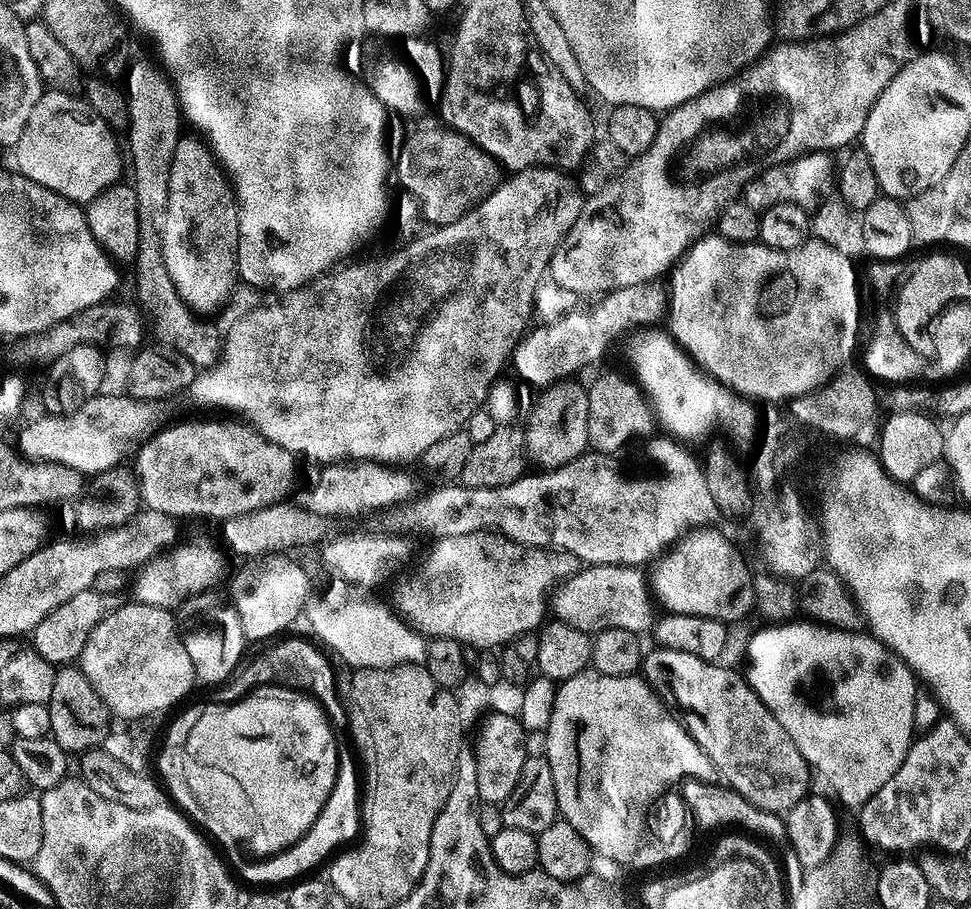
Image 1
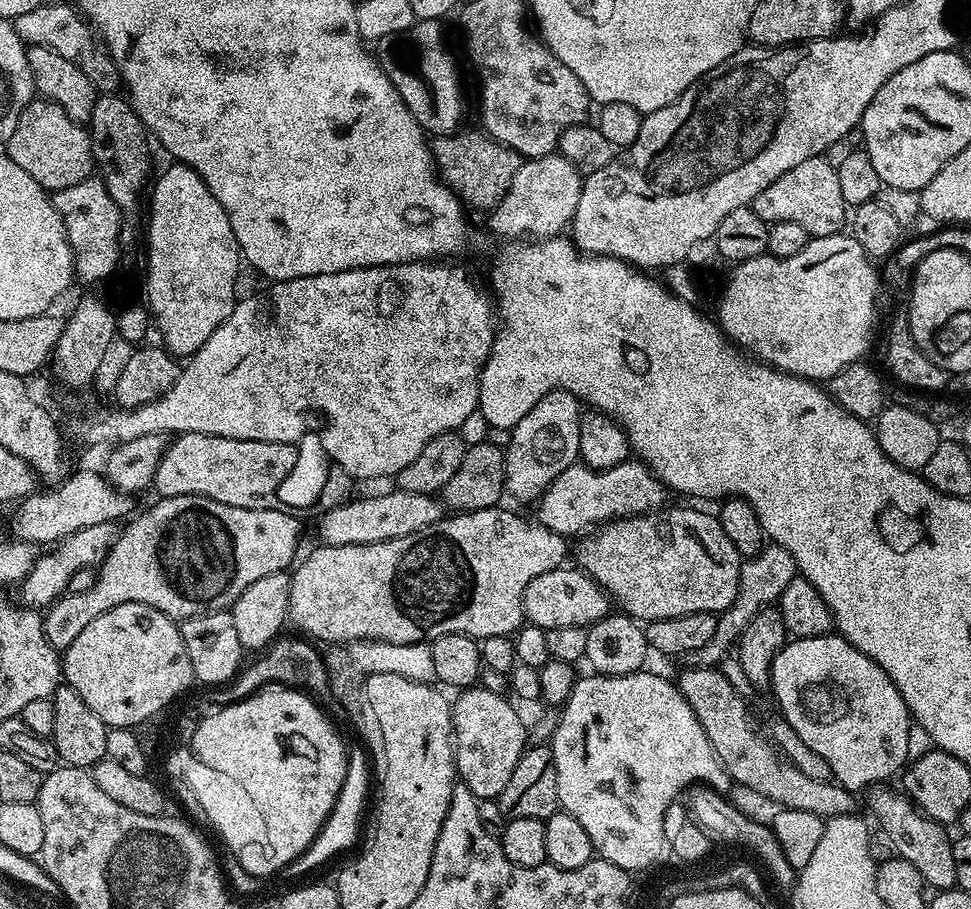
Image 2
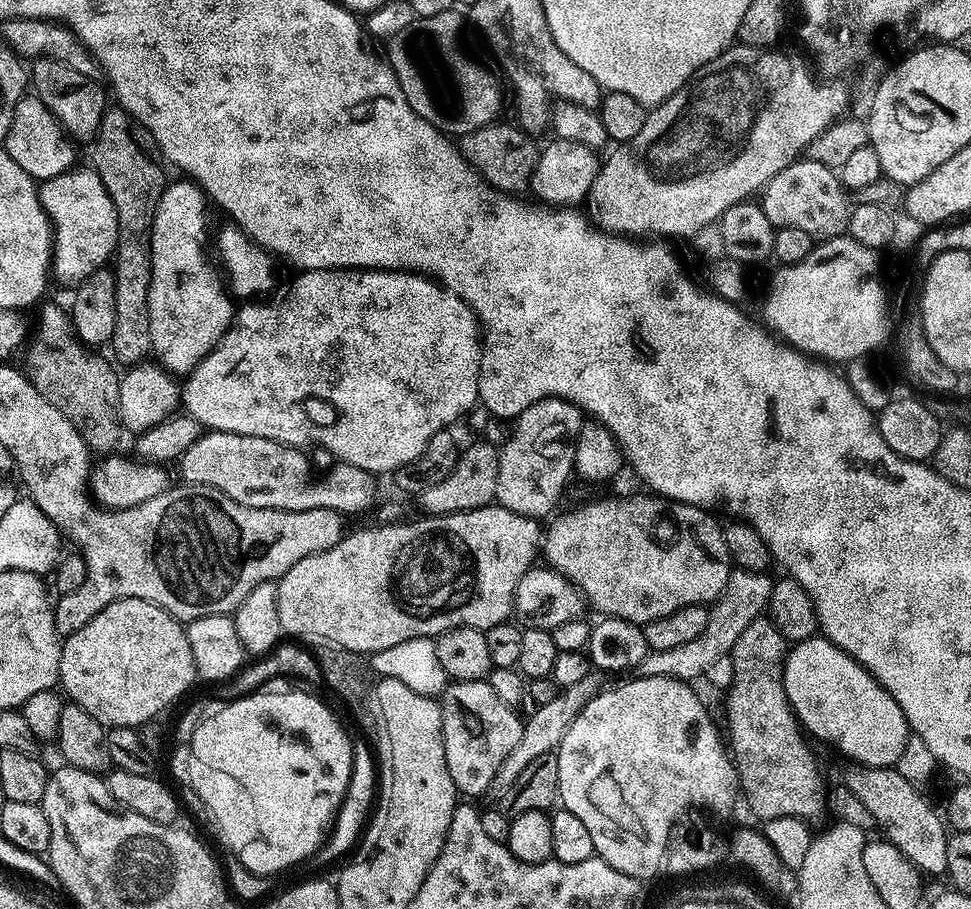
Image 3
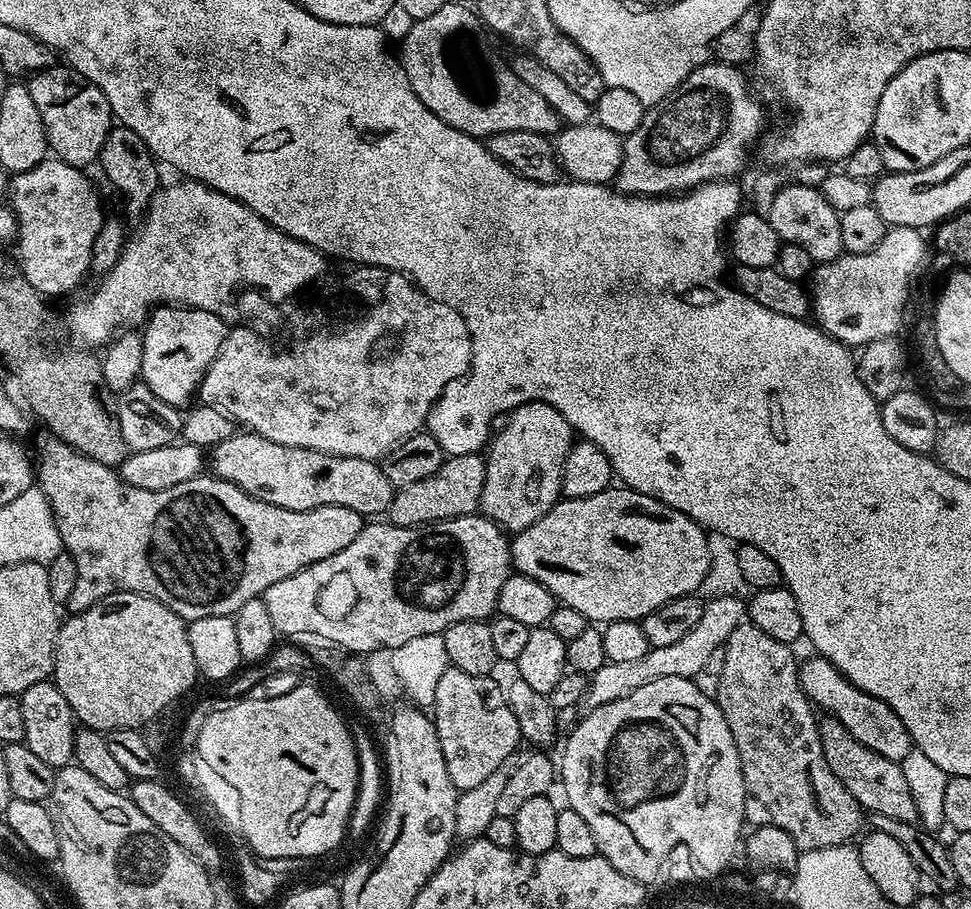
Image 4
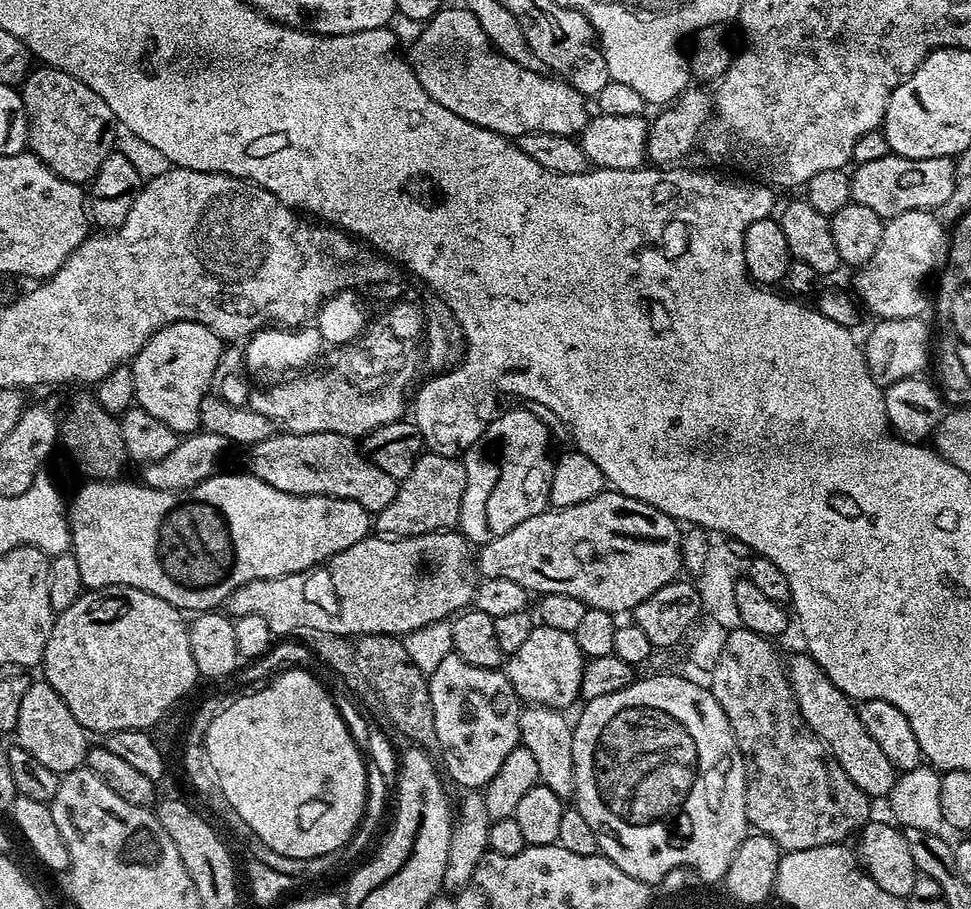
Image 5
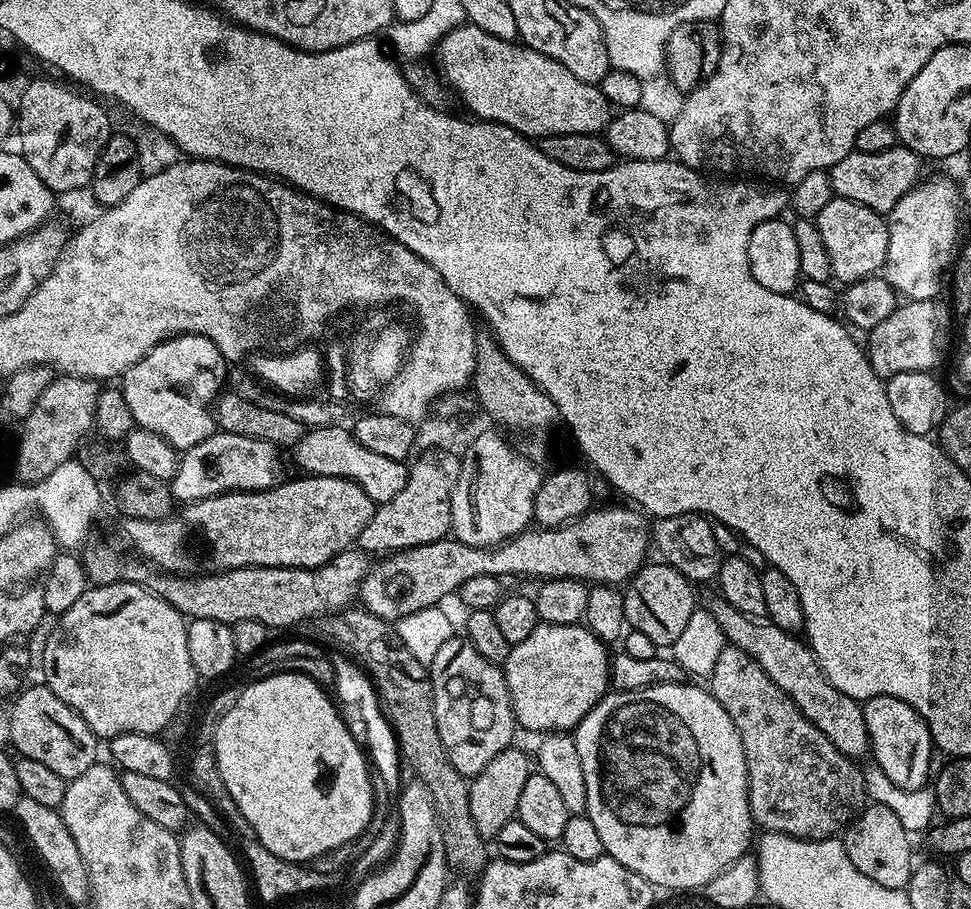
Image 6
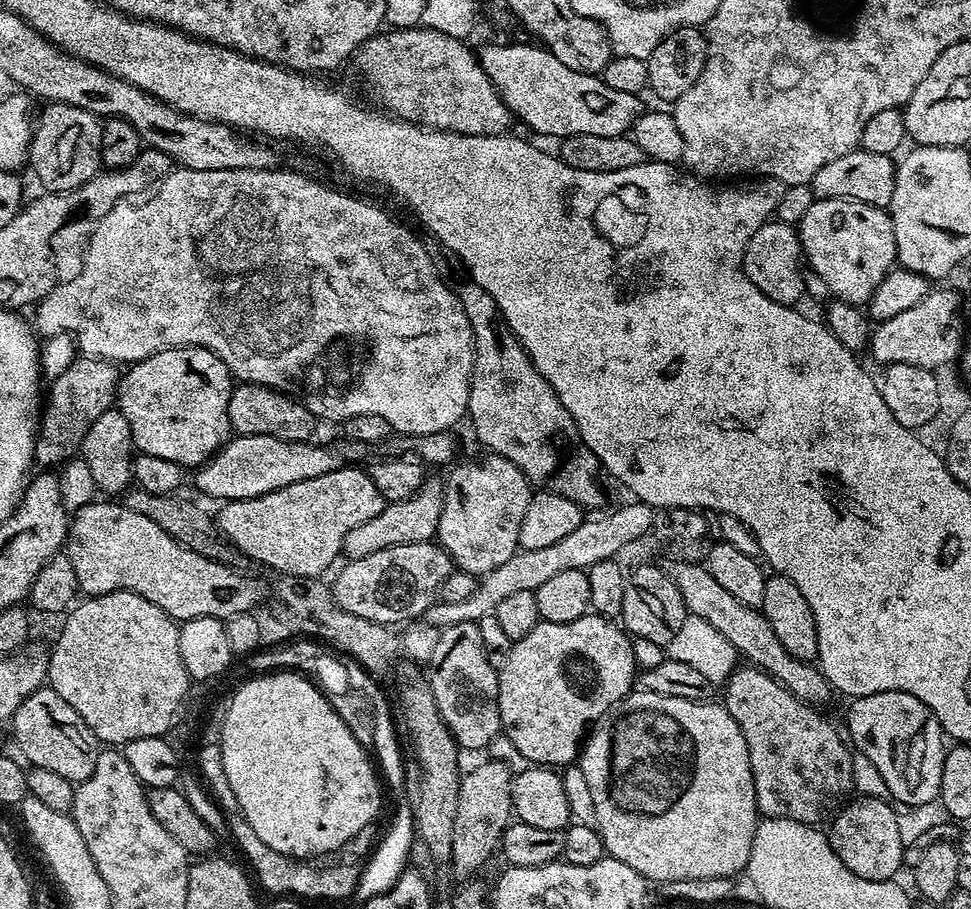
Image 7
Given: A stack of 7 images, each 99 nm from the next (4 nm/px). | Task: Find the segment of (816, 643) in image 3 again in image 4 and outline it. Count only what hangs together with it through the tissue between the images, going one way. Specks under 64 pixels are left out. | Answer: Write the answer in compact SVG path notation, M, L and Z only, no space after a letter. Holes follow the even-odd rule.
M815 654L809 656L805 664L803 661L799 665L798 675L802 690L813 705L817 709L825 708L829 717L840 719L846 730L850 730L850 734L854 734L854 738L862 742L862 746L882 754L882 758L890 758L897 762L907 758L914 745L906 726L902 726L902 718L898 718L898 714L894 714L894 710L890 710L886 702L858 690L858 686L851 684L829 660Z

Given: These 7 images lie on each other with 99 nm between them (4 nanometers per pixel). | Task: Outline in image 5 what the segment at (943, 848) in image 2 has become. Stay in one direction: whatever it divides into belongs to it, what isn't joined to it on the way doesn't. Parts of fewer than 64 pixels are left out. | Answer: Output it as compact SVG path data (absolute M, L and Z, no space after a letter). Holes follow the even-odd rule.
M799 651L787 657L786 671L802 718L806 718L810 730L814 730L818 739L823 740L838 766L846 770L850 782L854 782L858 790L862 790L869 798L887 797L898 779L898 769L890 762L890 758L886 758L886 754L882 754L882 746L870 738L870 730L866 730L854 701L838 690L834 682L830 682L816 659L809 656L807 651Z

